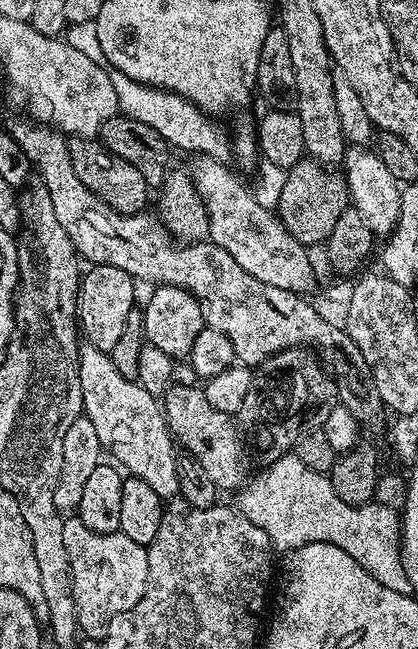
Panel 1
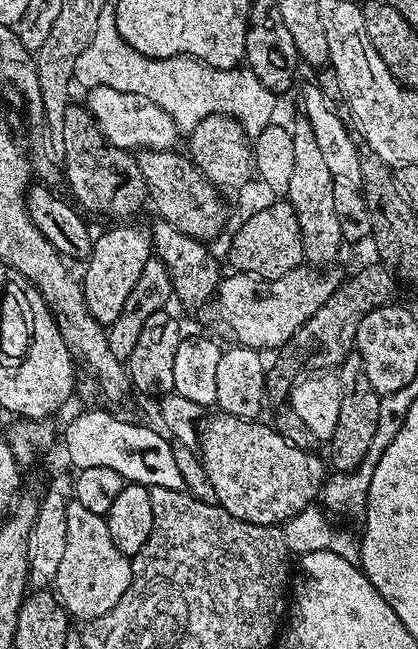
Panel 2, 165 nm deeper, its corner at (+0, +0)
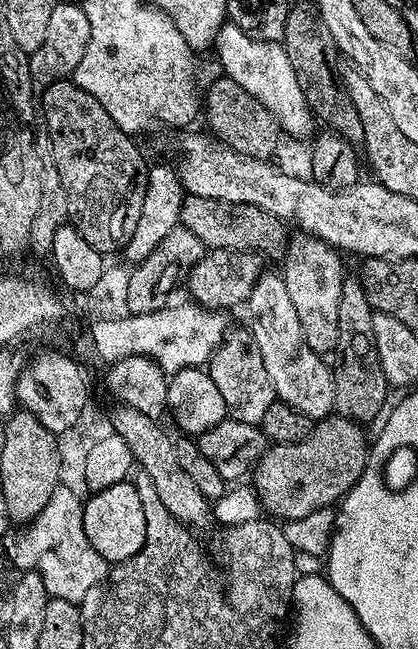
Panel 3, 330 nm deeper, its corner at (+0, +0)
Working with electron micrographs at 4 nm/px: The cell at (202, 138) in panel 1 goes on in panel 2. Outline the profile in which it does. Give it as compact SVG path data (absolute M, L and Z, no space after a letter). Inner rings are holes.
M105 6L102 14L98 14L98 30L94 30L94 38L90 38L90 46L78 54L78 62L74 62L74 80L84 90L101 84L126 94L142 94L142 98L150 98L154 106L162 106L180 130L190 130L198 126L202 118L214 114L232 116L248 129L252 138L273 123L275 116L272 115L276 112L278 100L277 93L266 90L266 86L262 86L246 66L211 68L193 56L150 58L138 54L138 50L118 34L116 10L112 6Z

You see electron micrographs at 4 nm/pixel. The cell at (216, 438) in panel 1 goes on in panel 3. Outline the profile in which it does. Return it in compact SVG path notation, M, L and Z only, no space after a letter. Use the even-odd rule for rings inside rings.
M339 414L315 421L309 436L302 441L273 443L254 469L260 504L269 512L265 513L287 522L306 518L314 510L332 508L344 499L366 470L369 447L370 436L365 425Z

